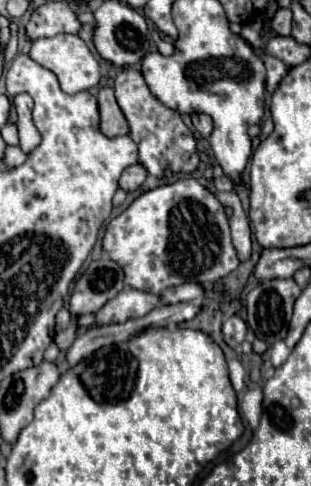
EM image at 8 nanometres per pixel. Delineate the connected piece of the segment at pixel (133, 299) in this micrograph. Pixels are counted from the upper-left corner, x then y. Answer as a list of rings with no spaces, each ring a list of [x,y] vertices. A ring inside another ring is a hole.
[[[124,288],[118,296],[108,300],[96,312],[96,324],[106,326],[106,324],[116,324],[116,322],[126,322],[128,318],[144,316],[156,304],[158,304],[158,296],[144,294],[144,292],[132,290],[132,288]]]

